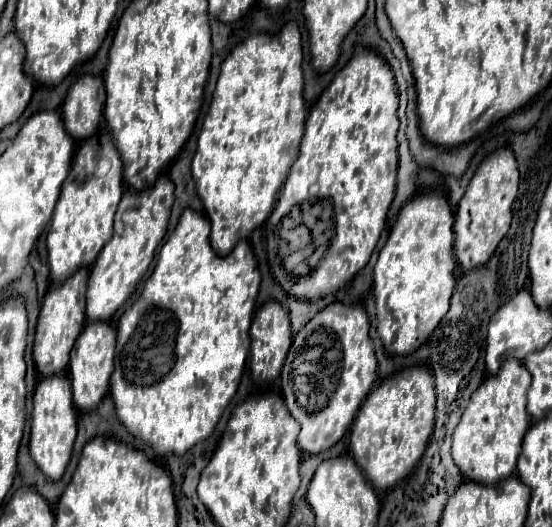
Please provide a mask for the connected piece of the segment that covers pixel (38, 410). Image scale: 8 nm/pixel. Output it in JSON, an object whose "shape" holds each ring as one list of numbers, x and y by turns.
{"shape":[[54,375,42,379,34,391,30,455,38,465,38,469,52,481,58,481,70,463,72,447,76,439,76,419,78,419,78,409,72,403,72,387,68,377]]}

